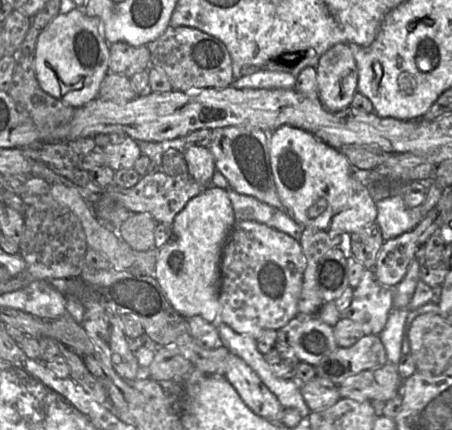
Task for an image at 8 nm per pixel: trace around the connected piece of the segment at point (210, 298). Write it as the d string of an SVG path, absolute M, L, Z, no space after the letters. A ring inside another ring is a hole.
M205 188L175 217L171 237L158 252L155 279L177 313L185 318L200 316L216 326L220 322L222 253L236 219L227 191Z

